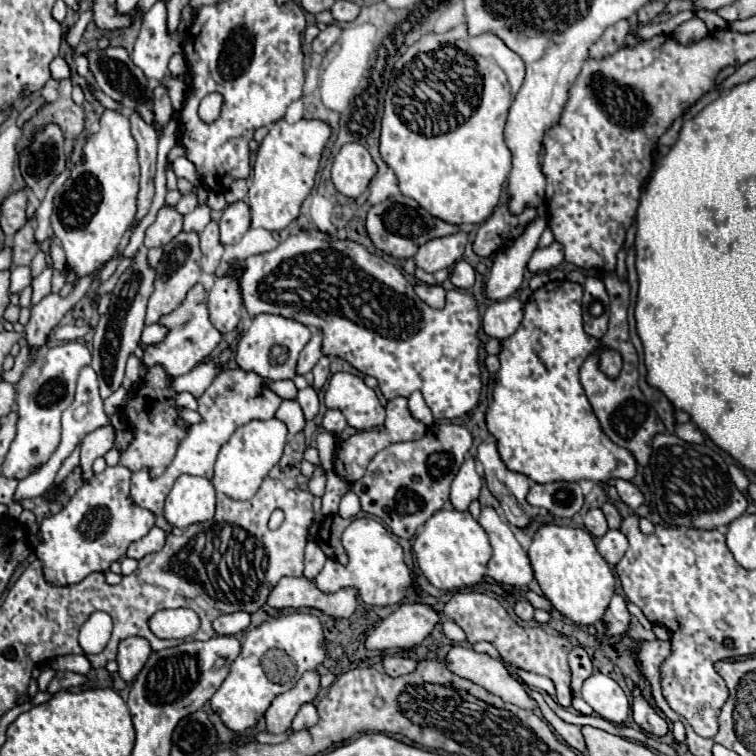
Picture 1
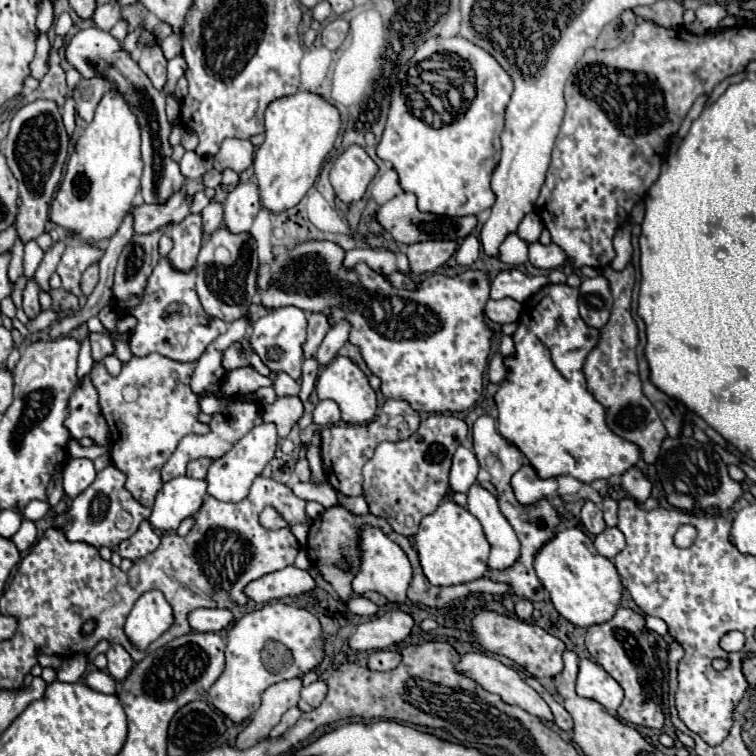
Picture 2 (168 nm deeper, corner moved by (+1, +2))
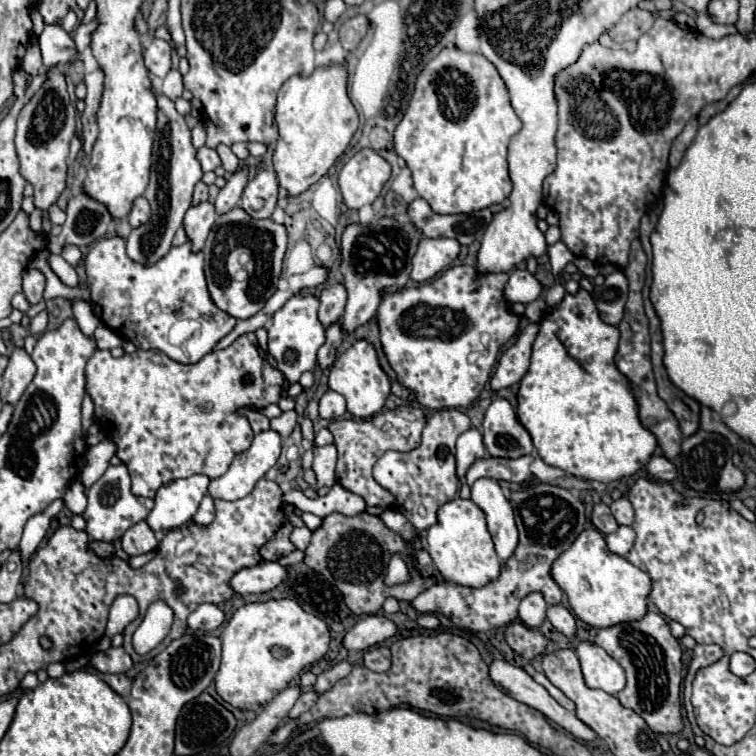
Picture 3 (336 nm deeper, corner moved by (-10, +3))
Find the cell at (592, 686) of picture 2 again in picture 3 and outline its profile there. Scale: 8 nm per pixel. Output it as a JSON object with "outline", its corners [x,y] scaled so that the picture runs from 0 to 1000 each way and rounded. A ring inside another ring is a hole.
{"outline":[[[766,851],[763,866],[769,874],[776,909],[795,911],[806,919],[816,919],[827,911],[827,888],[787,851]]]}

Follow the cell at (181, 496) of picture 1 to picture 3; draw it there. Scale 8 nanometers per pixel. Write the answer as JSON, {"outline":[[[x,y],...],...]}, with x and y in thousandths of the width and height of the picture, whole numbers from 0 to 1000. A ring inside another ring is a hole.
{"outline":[[[253,628],[216,642],[205,655],[205,671],[194,684],[202,702],[224,702],[247,694],[274,655],[276,631]]]}

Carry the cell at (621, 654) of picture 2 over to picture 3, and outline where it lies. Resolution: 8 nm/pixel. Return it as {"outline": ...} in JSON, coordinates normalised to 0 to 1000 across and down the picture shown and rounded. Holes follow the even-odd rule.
{"outline":[[[853,811],[851,819],[792,832],[787,851],[800,858],[827,888],[829,909],[816,919],[824,935],[840,940],[866,970],[898,970],[901,948],[901,853],[888,840],[885,824],[872,811]]]}

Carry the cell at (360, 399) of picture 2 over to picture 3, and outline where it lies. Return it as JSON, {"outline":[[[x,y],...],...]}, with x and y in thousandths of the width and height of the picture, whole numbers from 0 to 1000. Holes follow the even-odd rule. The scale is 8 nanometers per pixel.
{"outline":[[[470,451],[438,485],[435,491],[435,515],[446,517],[459,530],[459,544],[472,554],[485,554],[501,546],[509,536],[509,528],[517,520],[517,507],[509,491],[504,488],[499,478],[499,467],[491,454],[485,451]]]}

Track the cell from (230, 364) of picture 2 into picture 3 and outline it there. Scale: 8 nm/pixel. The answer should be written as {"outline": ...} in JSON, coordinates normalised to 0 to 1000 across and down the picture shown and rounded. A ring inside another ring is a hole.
{"outline":[[[337,440],[319,443],[308,456],[295,464],[274,467],[263,480],[242,483],[224,475],[213,464],[168,467],[152,475],[144,464],[128,462],[115,478],[112,488],[115,520],[126,533],[126,560],[144,567],[144,578],[155,589],[155,604],[168,615],[173,628],[173,649],[184,657],[202,660],[208,647],[237,631],[255,626],[274,628],[276,634],[292,631],[306,615],[308,604],[332,589],[332,565],[324,552],[313,549],[316,538],[351,538],[366,533],[374,512],[374,493],[361,488],[348,464],[343,464]],[[210,478],[210,480],[205,480]],[[274,533],[274,544],[266,538]]]}

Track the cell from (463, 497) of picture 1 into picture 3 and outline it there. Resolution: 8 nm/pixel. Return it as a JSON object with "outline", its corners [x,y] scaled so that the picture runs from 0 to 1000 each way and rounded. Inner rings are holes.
{"outline":[[[618,567],[604,581],[604,631],[615,634],[618,620],[631,610],[642,604],[642,589],[636,581],[636,573],[631,567]]]}

